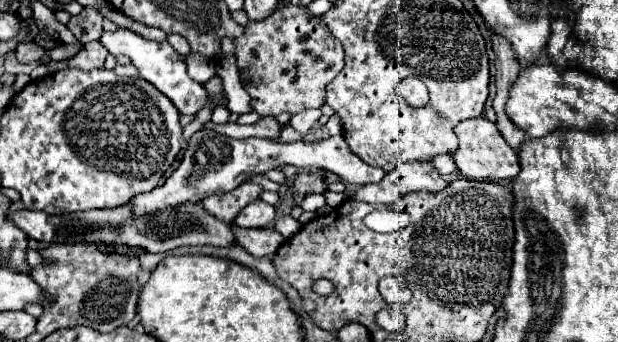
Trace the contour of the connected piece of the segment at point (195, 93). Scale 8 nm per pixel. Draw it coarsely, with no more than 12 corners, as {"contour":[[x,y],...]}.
{"contour":[[119,28],[101,36],[113,56],[129,56],[141,78],[179,114],[227,108],[187,74],[185,58],[163,40]]}

